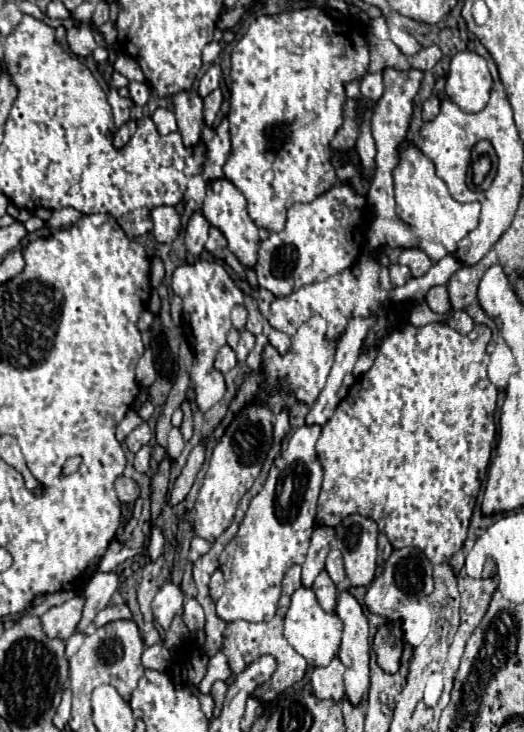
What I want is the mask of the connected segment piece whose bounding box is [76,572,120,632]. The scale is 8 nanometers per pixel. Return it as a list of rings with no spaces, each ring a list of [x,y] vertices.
[[[96,572],[84,588],[84,612],[76,626],[76,632],[84,632],[86,626],[96,618],[100,610],[104,610],[112,598],[112,594],[120,586],[120,576],[116,572]]]

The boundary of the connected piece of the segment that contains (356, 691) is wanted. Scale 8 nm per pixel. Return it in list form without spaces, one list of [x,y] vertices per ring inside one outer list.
[[[342,592],[338,598],[336,614],[344,622],[344,636],[342,636],[342,646],[340,646],[340,662],[344,664],[344,686],[346,686],[346,698],[350,704],[358,706],[364,700],[364,694],[368,690],[368,664],[370,664],[370,632],[368,632],[368,620],[362,612],[362,606],[356,602],[356,598],[350,592]]]

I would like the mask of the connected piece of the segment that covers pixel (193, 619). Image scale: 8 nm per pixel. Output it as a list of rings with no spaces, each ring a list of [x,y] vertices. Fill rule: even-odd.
[[[188,598],[184,602],[184,624],[188,626],[188,630],[200,630],[204,628],[204,610],[202,606],[196,602],[196,598]]]

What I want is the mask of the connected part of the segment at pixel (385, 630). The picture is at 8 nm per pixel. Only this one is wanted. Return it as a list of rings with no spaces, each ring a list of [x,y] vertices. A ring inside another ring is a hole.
[[[398,620],[380,626],[380,632],[374,634],[372,648],[376,652],[376,664],[384,672],[396,674],[400,670],[400,658],[404,652],[404,630],[400,634]]]

